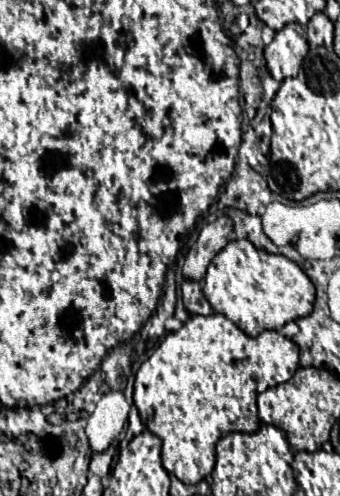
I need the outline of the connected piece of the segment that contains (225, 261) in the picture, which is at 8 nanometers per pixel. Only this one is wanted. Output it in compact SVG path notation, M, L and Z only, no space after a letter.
M250 240L228 242L208 266L202 286L214 312L230 318L248 336L258 336L264 330L280 330L286 322L308 316L316 296L314 284L298 264L282 254L258 250Z

